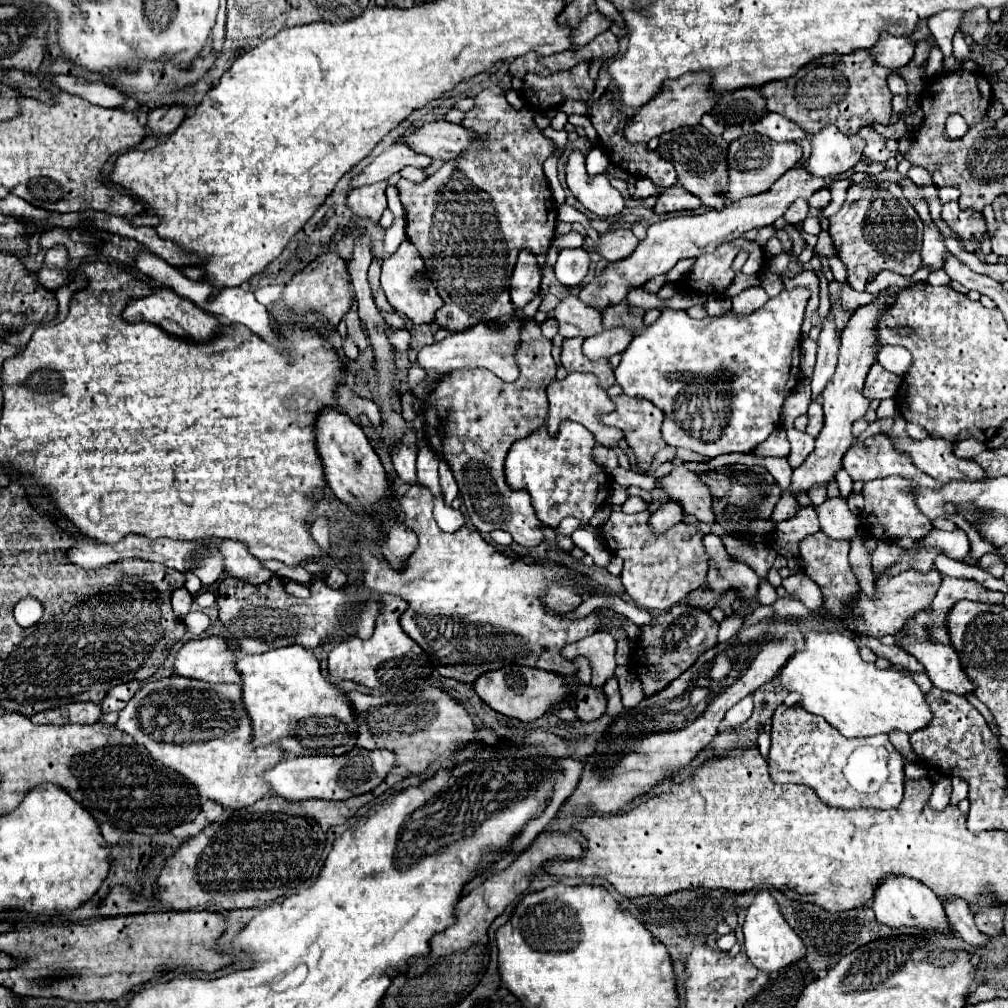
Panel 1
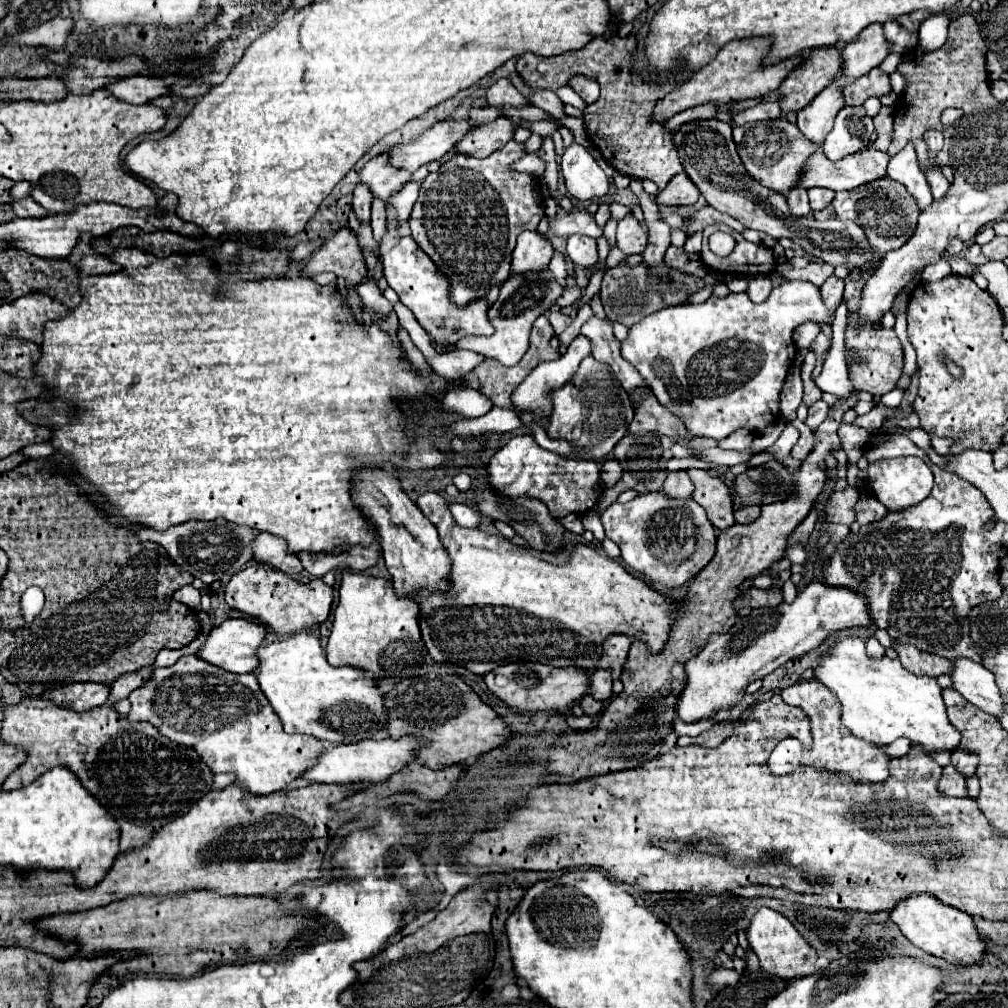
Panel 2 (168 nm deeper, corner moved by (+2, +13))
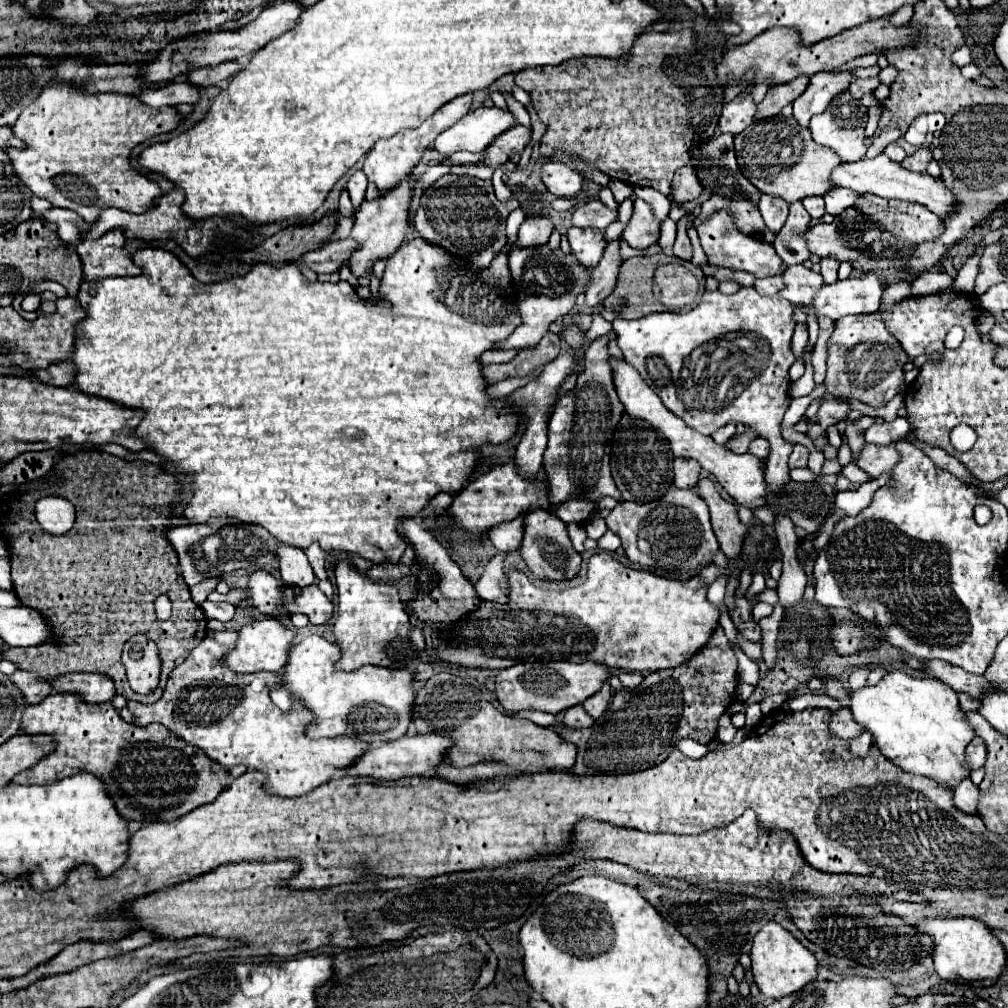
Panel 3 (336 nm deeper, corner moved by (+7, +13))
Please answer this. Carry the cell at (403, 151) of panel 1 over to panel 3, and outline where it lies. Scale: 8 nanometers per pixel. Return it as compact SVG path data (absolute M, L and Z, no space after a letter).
M476 108L460 118L454 126L444 130L434 140L434 150L440 154L452 154L458 150L482 152L496 134L514 126L516 118L508 110L500 108Z

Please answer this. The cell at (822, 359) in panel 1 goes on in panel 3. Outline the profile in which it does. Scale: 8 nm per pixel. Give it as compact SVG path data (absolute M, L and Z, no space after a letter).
M824 258L824 260L820 260L820 274L822 274L824 282L836 282L836 280L838 280L838 276L836 276L838 266L840 266L840 264L834 262L834 258Z

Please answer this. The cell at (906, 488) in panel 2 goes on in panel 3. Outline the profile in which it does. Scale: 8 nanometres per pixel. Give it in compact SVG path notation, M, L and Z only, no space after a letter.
M866 444L856 466L862 468L870 478L880 478L882 474L888 474L888 484L892 484L892 468L898 462L898 454L894 444L890 446L874 446Z

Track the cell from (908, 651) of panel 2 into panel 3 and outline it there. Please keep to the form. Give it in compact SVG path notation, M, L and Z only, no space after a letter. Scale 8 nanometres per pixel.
M924 660L922 668L918 672L922 672L924 676L930 676L930 678L938 678L938 680L946 682L952 690L966 692L972 698L976 698L976 694L980 694L980 690L992 688L992 684L988 684L986 678L968 674L968 672L960 670L958 666L952 666L944 660Z

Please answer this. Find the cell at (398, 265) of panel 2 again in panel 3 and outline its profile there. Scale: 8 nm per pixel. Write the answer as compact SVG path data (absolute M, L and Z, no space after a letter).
M422 238L404 242L386 260L380 282L380 292L386 296L388 304L382 303L384 298L380 302L361 299L347 282L312 284L304 280L300 270L292 264L282 268L254 264L242 276L214 284L202 284L174 254L166 250L142 248L132 256L132 260L142 270L140 276L102 278L92 284L84 280L80 284L80 304L86 310L86 318L76 324L76 340L70 356L72 364L78 368L74 386L84 394L116 402L124 408L144 410L134 436L144 440L150 452L162 456L180 474L192 478L192 502L186 504L182 512L182 518L188 522L208 522L214 516L228 516L240 522L258 524L276 540L290 546L308 548L312 542L318 542L322 550L346 550L370 562L382 562L384 558L398 560L408 546L408 542L396 530L398 522L404 516L416 518L426 502L438 492L458 492L480 460L476 448L486 442L502 444L516 432L520 414L510 404L498 404L499 398L486 396L486 382L480 374L482 366L478 364L478 356L490 350L492 342L504 340L516 328L516 324L520 324L510 296L506 250L496 256L496 262L488 270L476 274L472 266L460 266L450 254L436 250L436 246L428 246L428 242Z

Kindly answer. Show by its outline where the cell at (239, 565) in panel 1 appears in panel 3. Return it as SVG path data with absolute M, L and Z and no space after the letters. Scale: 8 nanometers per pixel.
M280 544L276 550L276 556L280 560L280 576L282 576L284 584L310 586L316 582L316 576L312 572L302 548Z

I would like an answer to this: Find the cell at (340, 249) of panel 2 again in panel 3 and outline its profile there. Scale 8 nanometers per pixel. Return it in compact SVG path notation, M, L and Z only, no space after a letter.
M408 178L400 186L396 186L396 190L390 190L390 194L384 194L374 202L366 202L366 200L362 202L362 206L354 216L354 228L352 228L352 240L358 242L358 248L344 262L354 276L358 278L368 276L376 260L386 260L406 240L410 198L412 198L412 184Z

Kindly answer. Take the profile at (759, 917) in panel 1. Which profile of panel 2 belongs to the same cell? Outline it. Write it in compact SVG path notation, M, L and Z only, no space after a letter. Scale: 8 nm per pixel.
M761 908L753 916L747 940L751 950L757 954L761 968L771 976L777 976L781 980L795 980L797 976L809 976L815 972L817 952L801 938L801 934L797 934L795 926L783 914L771 908Z

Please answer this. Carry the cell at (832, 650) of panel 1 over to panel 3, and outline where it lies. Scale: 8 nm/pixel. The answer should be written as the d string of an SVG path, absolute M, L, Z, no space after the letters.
M892 668L878 684L864 686L860 690L848 690L848 698L854 722L870 732L876 748L884 756L892 758L902 770L934 778L948 788L952 788L960 778L966 778L970 774L964 766L964 748L974 738L974 730L964 720L964 712L958 706L956 692L948 684L936 678L914 678L904 670Z

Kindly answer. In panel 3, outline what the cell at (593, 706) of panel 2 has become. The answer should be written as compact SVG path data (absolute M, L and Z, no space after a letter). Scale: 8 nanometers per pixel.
M578 704L578 706L572 706L572 708L568 708L568 710L564 712L564 724L566 724L568 728L588 728L588 726L594 724L594 720L592 720L592 716L584 710L584 706Z

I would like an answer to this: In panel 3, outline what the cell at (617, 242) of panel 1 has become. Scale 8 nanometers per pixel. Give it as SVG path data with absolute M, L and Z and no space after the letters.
M636 200L634 202L634 212L632 218L628 220L622 238L638 250L648 248L650 244L658 242L658 234L660 234L660 226L652 216L650 206L644 200Z

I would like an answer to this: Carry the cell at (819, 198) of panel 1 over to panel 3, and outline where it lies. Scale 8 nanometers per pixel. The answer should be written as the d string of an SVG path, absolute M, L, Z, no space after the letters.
M808 196L808 198L802 198L802 204L804 208L808 210L808 214L814 218L814 220L820 220L826 210L824 210L824 198L822 196Z

